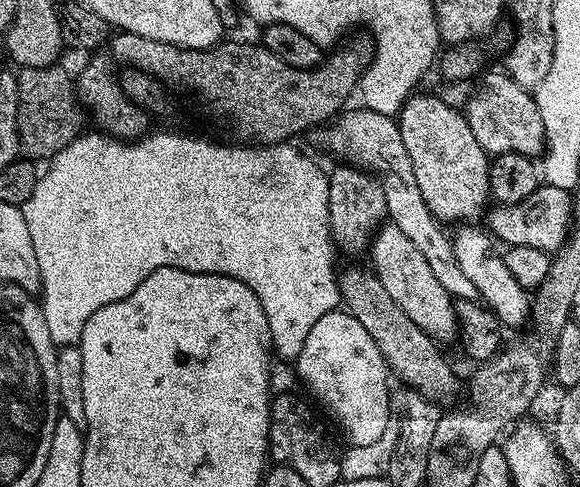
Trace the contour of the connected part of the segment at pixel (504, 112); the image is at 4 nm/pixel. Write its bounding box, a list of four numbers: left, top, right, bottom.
[464,74,546,156]

